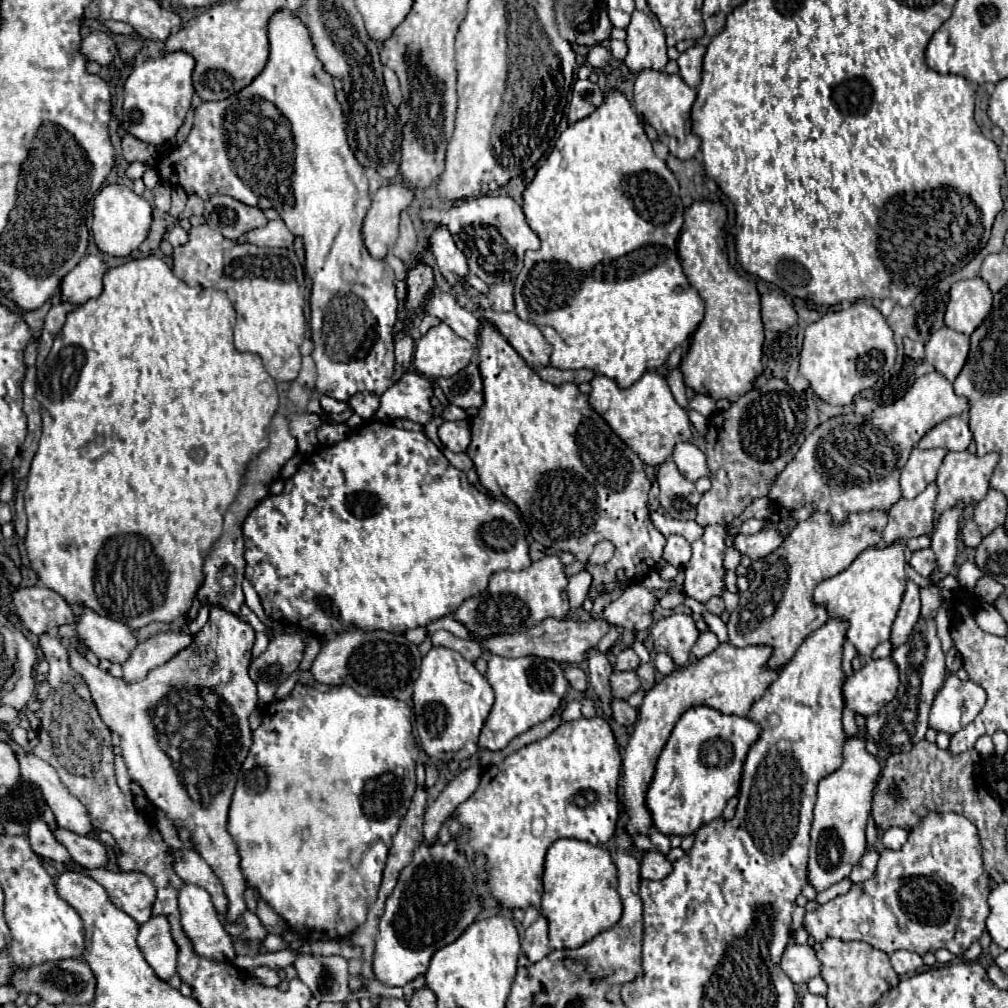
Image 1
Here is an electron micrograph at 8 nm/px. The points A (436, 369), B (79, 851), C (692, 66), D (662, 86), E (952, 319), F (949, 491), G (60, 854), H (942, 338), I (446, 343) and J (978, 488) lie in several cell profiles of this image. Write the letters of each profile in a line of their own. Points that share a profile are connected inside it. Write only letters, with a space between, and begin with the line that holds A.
A I
B
C
D
E
F J
G
H

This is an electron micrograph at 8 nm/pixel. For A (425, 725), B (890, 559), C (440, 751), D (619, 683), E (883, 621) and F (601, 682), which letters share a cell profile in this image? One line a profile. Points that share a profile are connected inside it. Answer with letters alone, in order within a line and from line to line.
A C
B E
D
F

